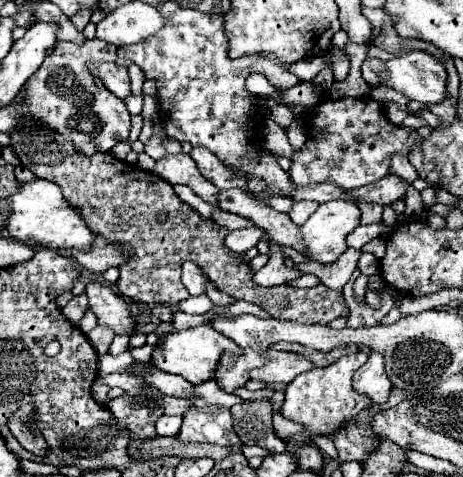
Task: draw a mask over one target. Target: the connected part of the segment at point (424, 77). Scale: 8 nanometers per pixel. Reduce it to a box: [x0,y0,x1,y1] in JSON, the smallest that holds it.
[387,51,447,103]

